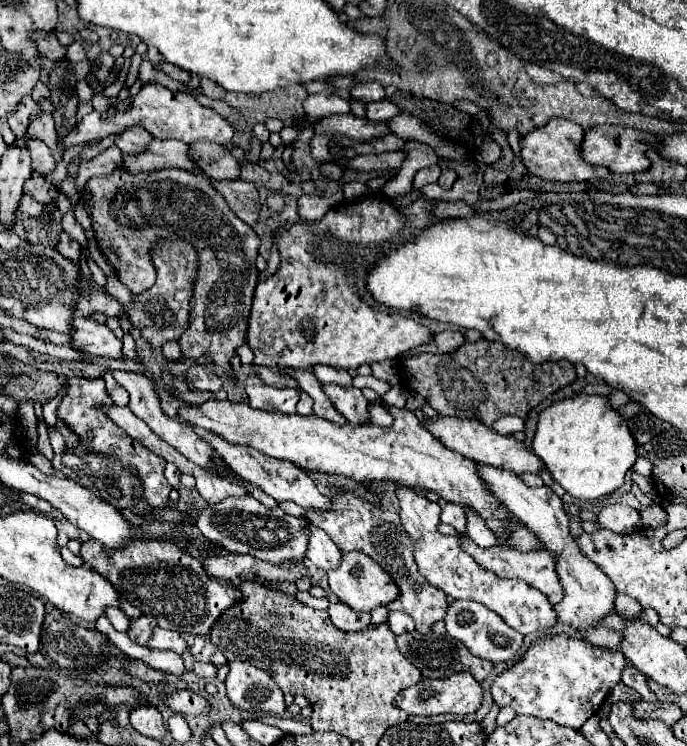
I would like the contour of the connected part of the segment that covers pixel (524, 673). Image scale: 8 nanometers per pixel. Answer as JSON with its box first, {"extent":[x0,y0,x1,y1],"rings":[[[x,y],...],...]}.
{"extent":[492,635,624,729],"rings":[[[548,635],[534,643],[520,663],[494,679],[492,697],[498,707],[512,707],[516,715],[532,715],[580,729],[584,721],[602,707],[610,689],[620,681],[624,663],[622,651],[594,649],[570,635]]]}

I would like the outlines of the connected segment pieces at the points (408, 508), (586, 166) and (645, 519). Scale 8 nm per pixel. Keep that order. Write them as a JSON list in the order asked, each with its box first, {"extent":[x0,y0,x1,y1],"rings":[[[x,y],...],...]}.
[{"extent":[396,487,558,635],"rings":[[[396,487],[396,497],[400,501],[400,521],[406,533],[416,543],[414,559],[416,559],[418,571],[424,575],[424,579],[430,585],[444,591],[452,599],[472,599],[486,605],[522,635],[544,633],[546,629],[552,629],[558,623],[554,605],[548,603],[546,595],[540,595],[540,591],[536,591],[534,587],[528,587],[528,583],[524,583],[522,579],[496,579],[496,575],[492,575],[490,571],[484,571],[476,561],[470,559],[466,551],[462,551],[460,539],[464,535],[454,535],[454,537],[440,535],[436,531],[436,525],[440,523],[440,505],[422,497],[412,487]]]},{"extent":[522,119,610,183],"rings":[[[552,119],[548,125],[534,129],[526,137],[522,137],[522,163],[526,169],[548,181],[588,181],[594,183],[598,179],[606,179],[610,171],[606,167],[594,167],[582,157],[582,137],[584,129],[572,121]]]},{"extent":[640,505,666,527],"rings":[[[650,505],[648,509],[640,511],[640,519],[644,527],[662,527],[666,523],[666,511],[660,505]]]}]

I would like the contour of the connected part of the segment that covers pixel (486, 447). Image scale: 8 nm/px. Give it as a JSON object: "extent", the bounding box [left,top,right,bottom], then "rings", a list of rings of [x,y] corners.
{"extent":[424,417,544,473],"rings":[[[434,417],[430,423],[424,425],[430,429],[430,433],[440,439],[446,447],[452,447],[454,451],[460,451],[460,455],[468,455],[468,459],[476,459],[476,463],[486,463],[492,467],[508,469],[514,473],[540,473],[544,471],[544,463],[540,463],[540,457],[534,455],[530,449],[524,447],[518,439],[512,435],[502,435],[490,427],[486,427],[480,421],[474,419],[458,419],[458,417]]]}

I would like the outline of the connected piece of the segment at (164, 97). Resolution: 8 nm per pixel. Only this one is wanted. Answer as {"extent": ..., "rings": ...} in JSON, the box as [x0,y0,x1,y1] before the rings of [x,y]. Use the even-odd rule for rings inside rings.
{"extent":[132,83,234,145],"rings":[[[160,83],[144,85],[132,101],[132,111],[138,113],[138,125],[142,125],[156,139],[180,139],[184,143],[196,143],[204,139],[226,145],[234,135],[234,127],[214,109],[200,105],[194,95],[186,91],[172,91]]]}

